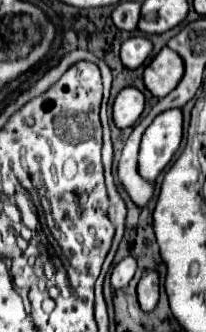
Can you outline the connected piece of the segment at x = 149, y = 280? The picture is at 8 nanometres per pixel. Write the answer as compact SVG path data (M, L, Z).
M149 270L137 286L137 296L139 296L139 304L145 312L153 310L157 300L159 300L159 272L157 270Z

